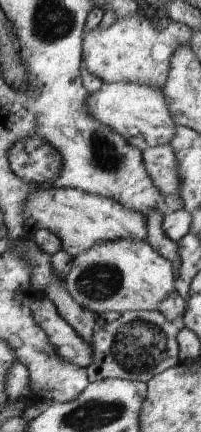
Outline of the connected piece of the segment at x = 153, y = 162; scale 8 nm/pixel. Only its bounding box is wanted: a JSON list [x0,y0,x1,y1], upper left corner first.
[142,144,179,198]

